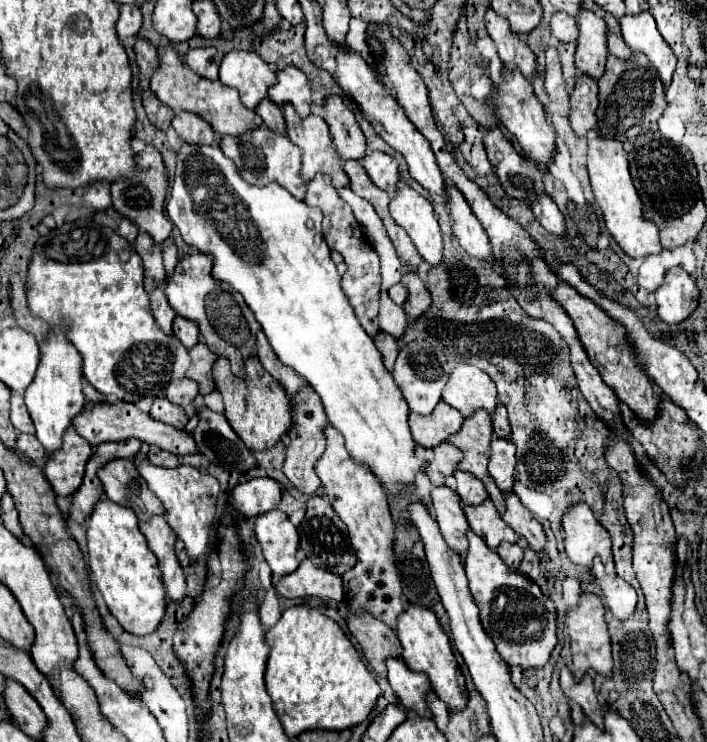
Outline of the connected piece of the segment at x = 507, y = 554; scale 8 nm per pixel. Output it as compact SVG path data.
M502 542L496 552L500 554L500 558L512 568L512 570L518 570L520 562L522 562L522 546L518 544L512 544L512 542Z

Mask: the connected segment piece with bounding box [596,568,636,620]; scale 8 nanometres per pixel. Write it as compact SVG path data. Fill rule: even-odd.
M602 568L596 572L596 576L600 580L600 588L604 592L604 600L612 616L626 620L636 608L636 590L620 576L606 574Z

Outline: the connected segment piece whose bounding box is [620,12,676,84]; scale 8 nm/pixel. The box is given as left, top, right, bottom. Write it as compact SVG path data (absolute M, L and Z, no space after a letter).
M650 12L640 14L626 14L620 18L622 36L630 44L632 50L644 52L652 66L660 72L660 78L664 84L672 80L674 68L676 68L676 56L668 42L660 36L654 16Z

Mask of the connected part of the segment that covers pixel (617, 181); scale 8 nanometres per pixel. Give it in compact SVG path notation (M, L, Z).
M598 130L588 132L588 162L586 162L592 190L596 196L596 202L602 208L606 226L618 246L630 256L630 258L644 258L650 254L660 254L662 244L658 238L658 226L652 220L644 220L642 216L642 202L640 196L632 184L632 176L628 170L628 156L620 140L608 140L606 136L600 136Z

